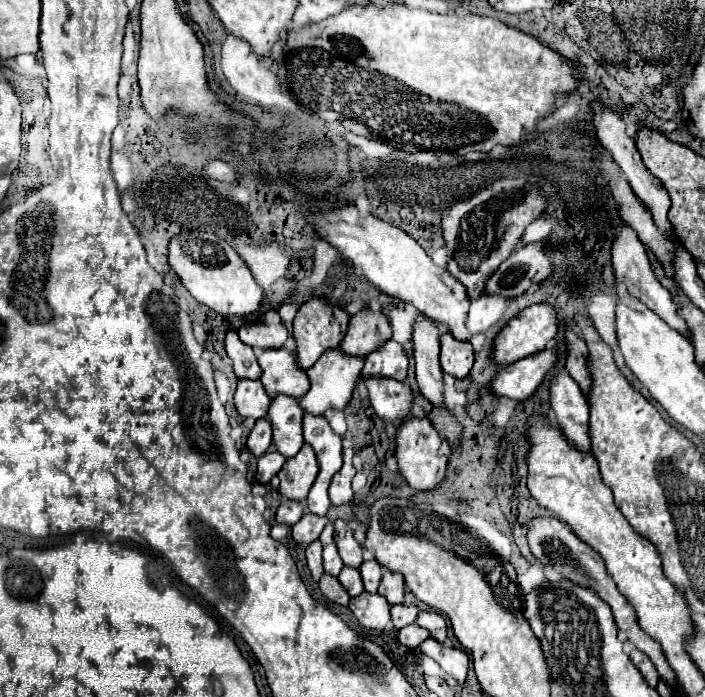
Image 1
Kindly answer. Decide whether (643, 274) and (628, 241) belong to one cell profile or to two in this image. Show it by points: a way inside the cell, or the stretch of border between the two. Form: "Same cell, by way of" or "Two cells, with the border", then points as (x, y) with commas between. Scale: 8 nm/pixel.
Same cell, by way of (643, 273)

